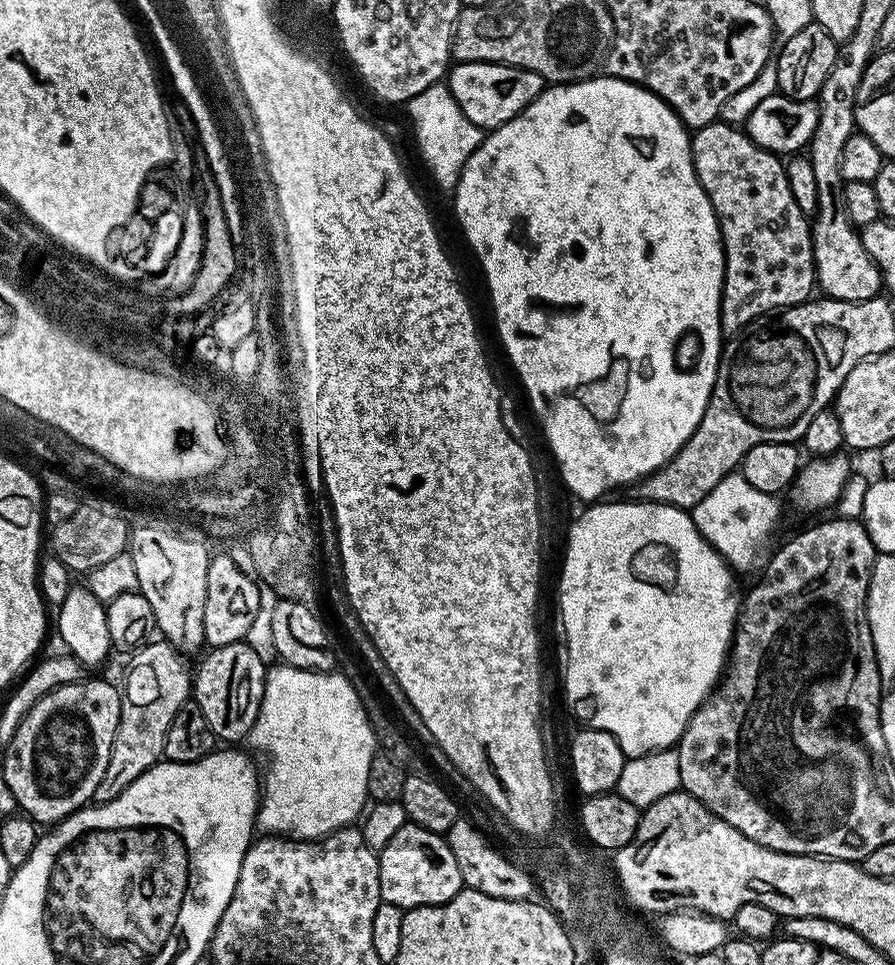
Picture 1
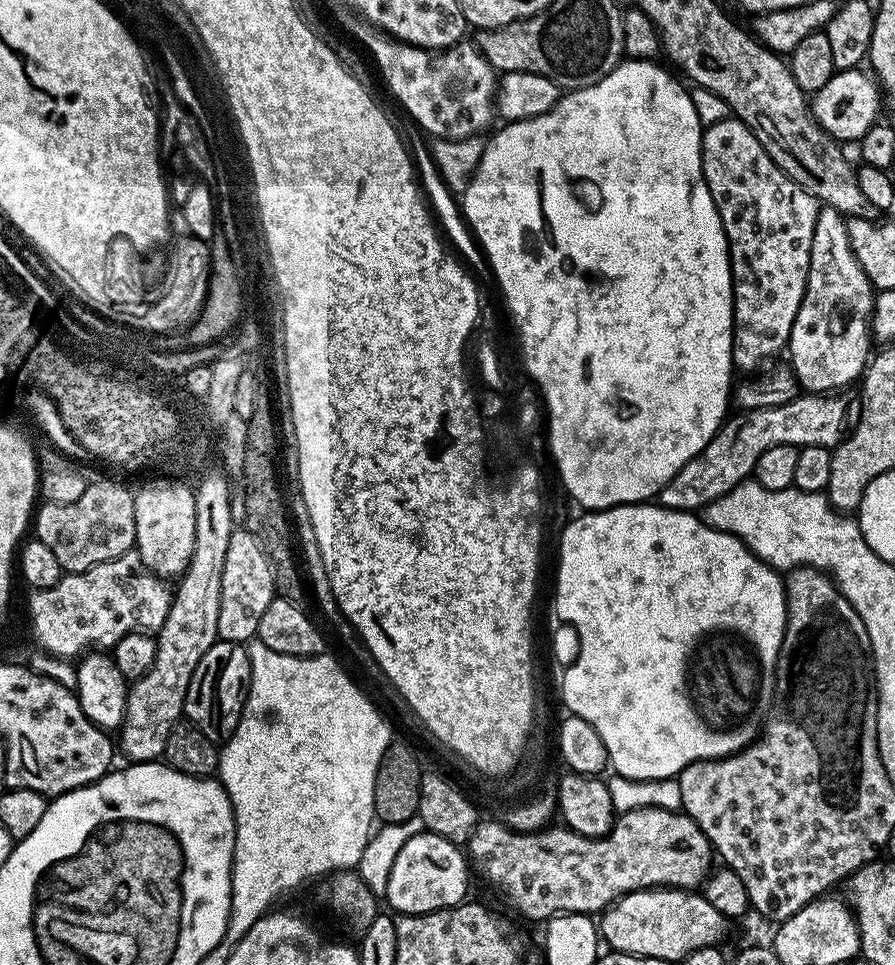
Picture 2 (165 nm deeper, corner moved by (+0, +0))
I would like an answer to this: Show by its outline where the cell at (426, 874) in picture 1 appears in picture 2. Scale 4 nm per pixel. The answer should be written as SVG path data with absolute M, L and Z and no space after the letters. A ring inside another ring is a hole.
M427 830L410 838L399 850L390 868L389 881L383 892L391 911L405 916L421 916L465 903L470 864L465 853L446 838Z

